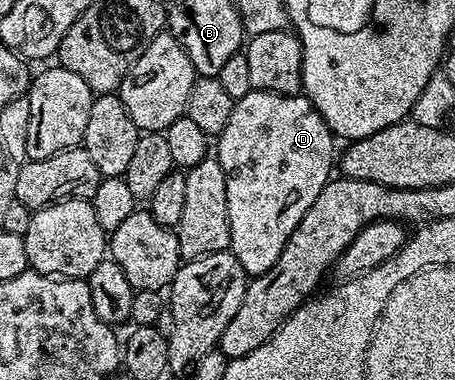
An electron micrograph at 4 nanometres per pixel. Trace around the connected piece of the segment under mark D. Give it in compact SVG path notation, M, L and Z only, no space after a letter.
M251 90L246 96L235 99L230 112L230 124L218 136L214 146L215 157L226 172L226 208L230 212L230 252L250 276L265 274L282 256L290 232L298 228L298 220L306 216L306 208L318 200L318 192L333 177L332 129L310 104L299 94L275 94L265 90Z

